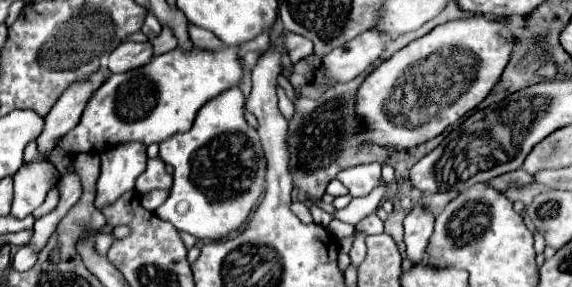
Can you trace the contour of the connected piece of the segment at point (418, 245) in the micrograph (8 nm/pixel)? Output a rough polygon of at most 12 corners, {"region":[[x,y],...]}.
{"region":[[424,205],[404,219],[406,255],[424,259],[434,215]]}

